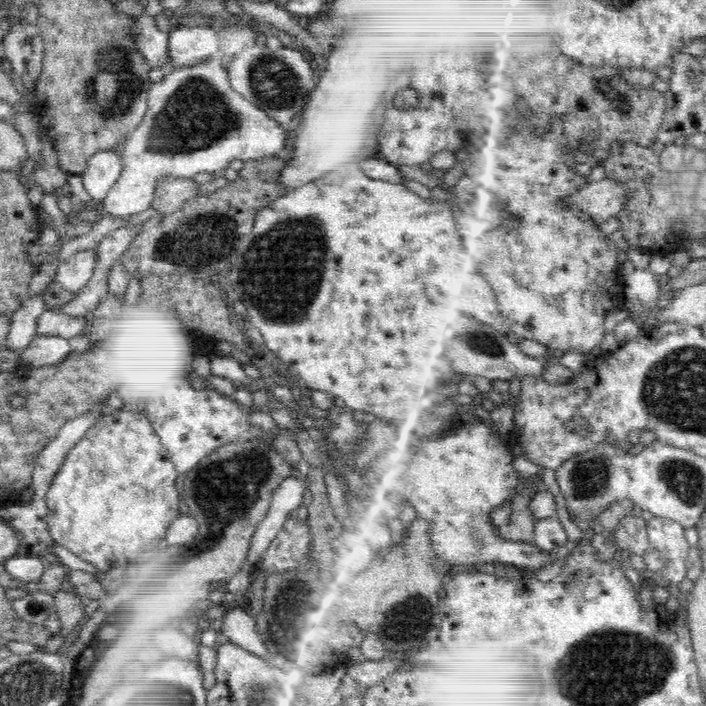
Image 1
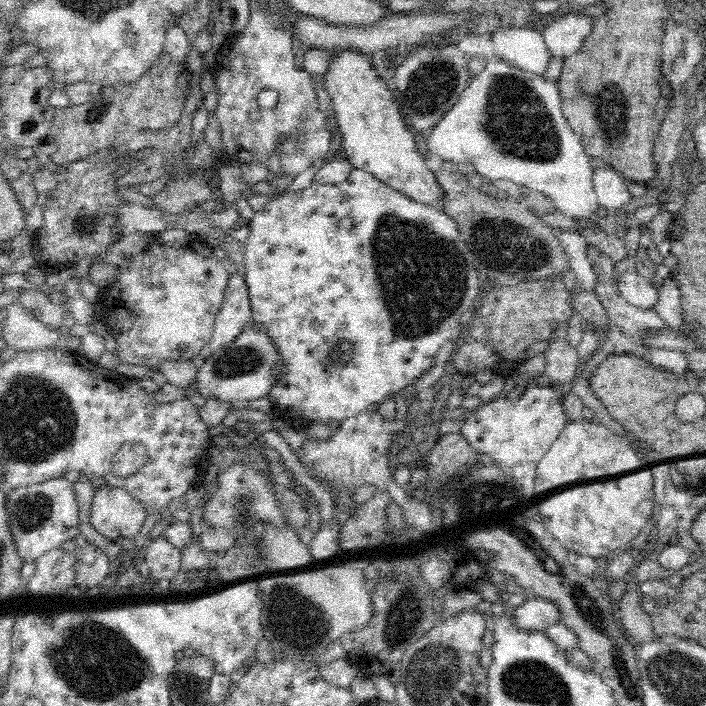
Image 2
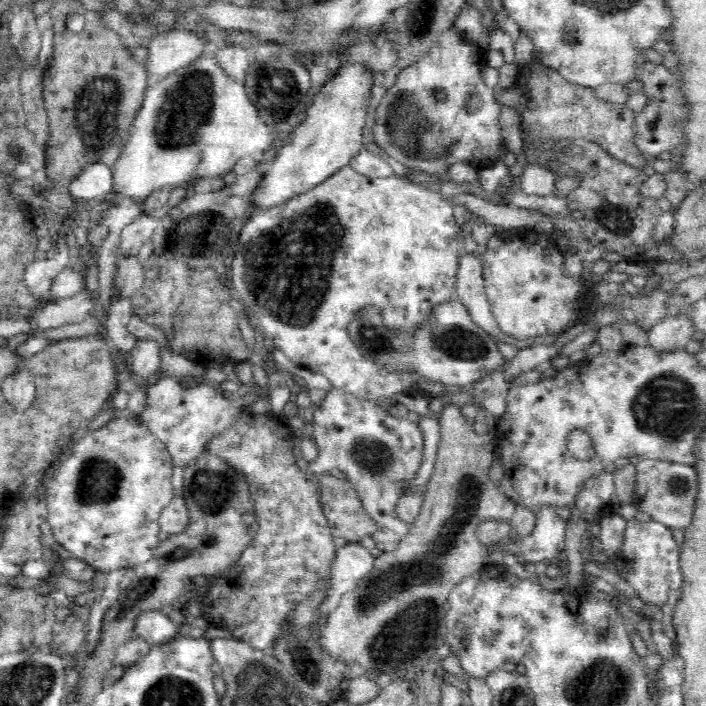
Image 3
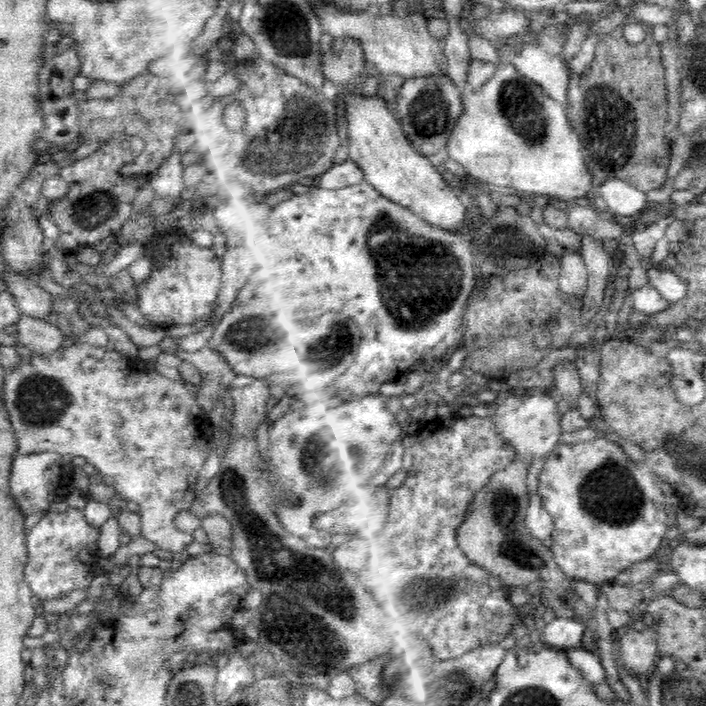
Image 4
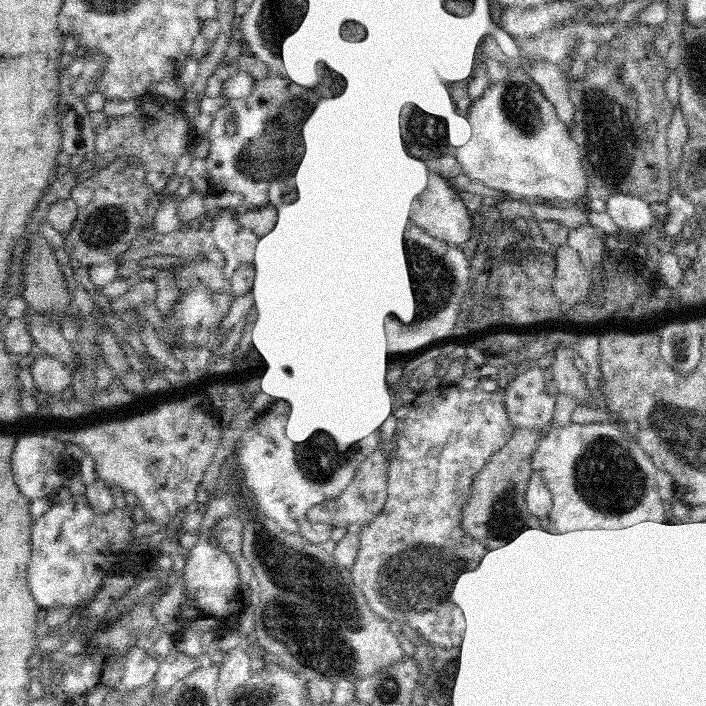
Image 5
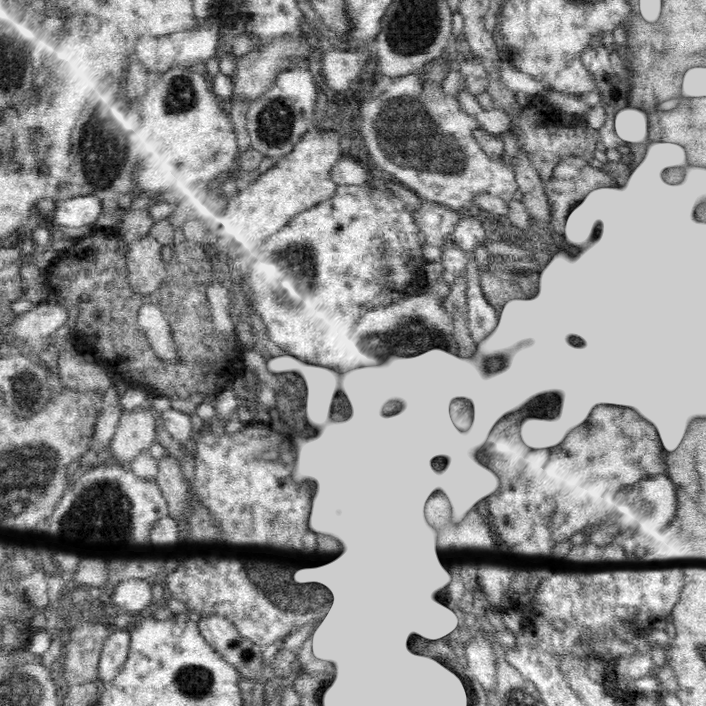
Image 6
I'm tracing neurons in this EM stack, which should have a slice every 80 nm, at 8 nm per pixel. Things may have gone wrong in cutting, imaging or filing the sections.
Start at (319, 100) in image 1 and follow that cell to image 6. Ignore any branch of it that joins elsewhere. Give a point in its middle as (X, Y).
(304, 180)

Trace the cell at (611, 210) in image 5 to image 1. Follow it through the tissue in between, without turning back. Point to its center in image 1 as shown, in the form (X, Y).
(105, 168)

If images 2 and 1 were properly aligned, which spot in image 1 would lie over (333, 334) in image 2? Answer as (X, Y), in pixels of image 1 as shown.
(373, 326)

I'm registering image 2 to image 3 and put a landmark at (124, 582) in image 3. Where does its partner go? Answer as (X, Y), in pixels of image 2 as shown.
(578, 569)

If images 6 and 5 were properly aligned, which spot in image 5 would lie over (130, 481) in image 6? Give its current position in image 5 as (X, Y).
(576, 439)

